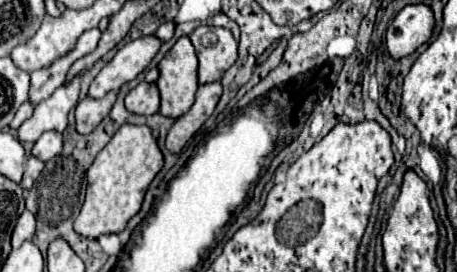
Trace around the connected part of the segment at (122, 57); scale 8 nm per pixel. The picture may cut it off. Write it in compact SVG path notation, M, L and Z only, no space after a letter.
M156 35L138 37L130 43L126 43L110 63L102 67L102 71L96 75L96 79L90 85L88 95L94 99L104 97L108 91L118 91L124 83L136 79L148 63L158 53L162 41Z

